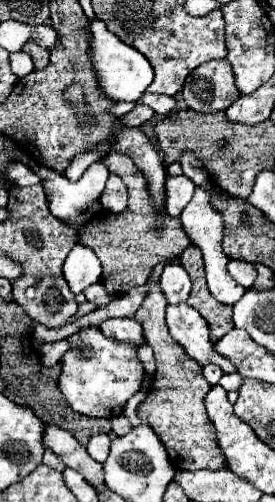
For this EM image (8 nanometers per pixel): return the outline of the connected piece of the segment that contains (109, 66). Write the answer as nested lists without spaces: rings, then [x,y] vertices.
[[[97,17],[87,21],[87,29],[91,35],[89,41],[89,57],[93,63],[93,69],[97,73],[97,85],[99,89],[113,101],[139,101],[145,87],[153,81],[153,67],[149,61],[131,45],[123,43],[117,35],[107,31],[105,23]]]

